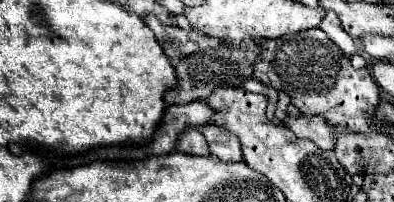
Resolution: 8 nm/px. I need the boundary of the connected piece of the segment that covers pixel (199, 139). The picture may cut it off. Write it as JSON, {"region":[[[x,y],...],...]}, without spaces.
{"region":[[[187,129],[181,139],[177,141],[177,151],[181,153],[187,153],[187,155],[209,155],[209,147],[207,147],[207,141],[203,137],[201,131],[197,129]]]}

